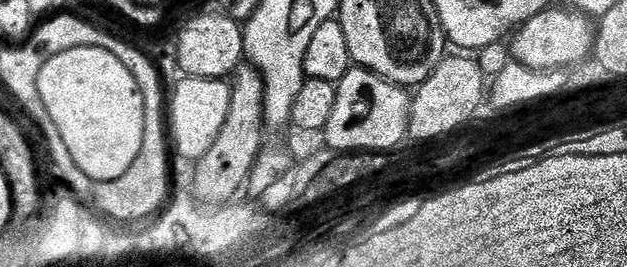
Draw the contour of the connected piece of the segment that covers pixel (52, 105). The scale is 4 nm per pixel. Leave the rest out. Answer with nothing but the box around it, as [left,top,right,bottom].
[40,46,145,180]

